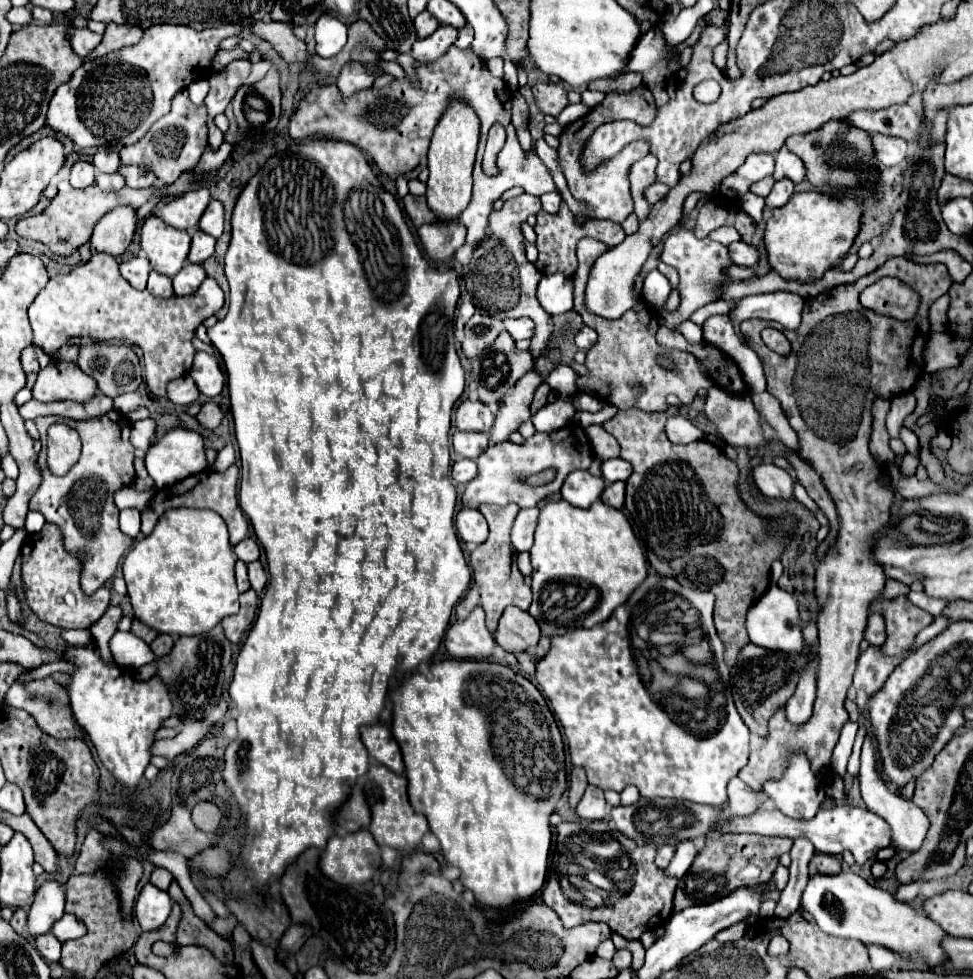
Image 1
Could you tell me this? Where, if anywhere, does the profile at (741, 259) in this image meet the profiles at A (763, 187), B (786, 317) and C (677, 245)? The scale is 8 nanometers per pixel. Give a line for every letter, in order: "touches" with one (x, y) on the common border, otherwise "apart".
A: apart
B: apart
C: touches (729, 255)

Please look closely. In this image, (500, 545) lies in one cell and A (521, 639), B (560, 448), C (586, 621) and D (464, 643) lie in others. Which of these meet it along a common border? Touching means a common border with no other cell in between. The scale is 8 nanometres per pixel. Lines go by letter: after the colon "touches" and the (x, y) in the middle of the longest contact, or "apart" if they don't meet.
A: touches (503, 612)
B: touches (500, 505)
C: touches (532, 597)
D: touches (484, 618)

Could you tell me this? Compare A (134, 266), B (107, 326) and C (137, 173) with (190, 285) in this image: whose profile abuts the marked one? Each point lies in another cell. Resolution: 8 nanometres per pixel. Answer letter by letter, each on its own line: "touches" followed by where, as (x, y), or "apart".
A: apart
B: touches (191, 293)
C: apart

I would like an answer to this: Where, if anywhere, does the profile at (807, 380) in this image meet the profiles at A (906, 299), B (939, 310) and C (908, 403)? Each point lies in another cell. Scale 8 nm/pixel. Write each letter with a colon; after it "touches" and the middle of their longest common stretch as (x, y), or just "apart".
A: touches (877, 312)
B: touches (928, 311)
C: touches (901, 392)

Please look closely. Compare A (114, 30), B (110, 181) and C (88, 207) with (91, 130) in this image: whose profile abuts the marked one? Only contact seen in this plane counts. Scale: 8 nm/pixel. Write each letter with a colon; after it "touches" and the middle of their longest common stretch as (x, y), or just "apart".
A: touches (118, 49)
B: apart
C: apart

